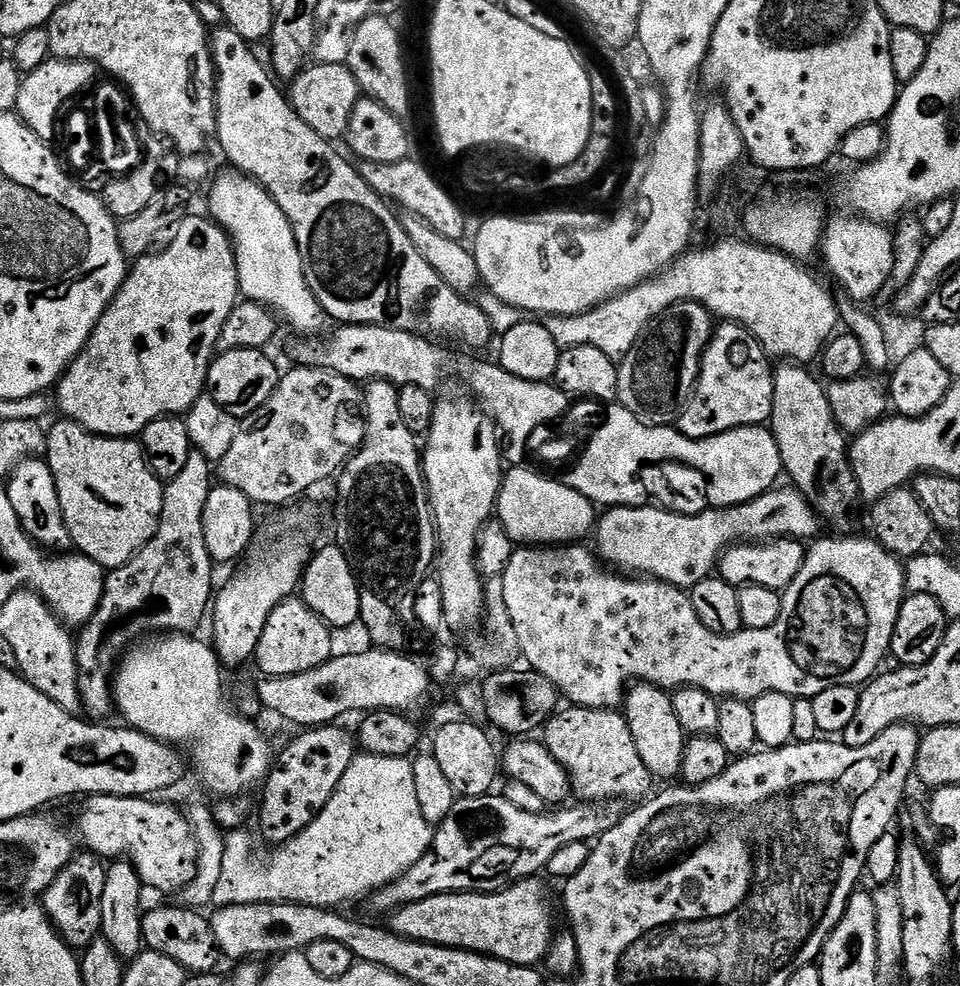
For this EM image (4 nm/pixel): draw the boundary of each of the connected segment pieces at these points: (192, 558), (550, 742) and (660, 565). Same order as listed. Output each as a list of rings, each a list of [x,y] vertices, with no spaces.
[[[194,450],[190,458],[186,458],[186,467],[178,473],[178,478],[164,484],[162,518],[154,538],[133,560],[105,575],[104,597],[100,599],[98,610],[94,610],[92,617],[79,629],[80,636],[78,632],[74,640],[80,702],[83,711],[89,712],[89,717],[108,718],[104,716],[114,712],[114,673],[125,653],[137,642],[143,641],[149,635],[148,631],[152,634],[192,634],[203,620],[205,623],[214,600],[214,561],[206,550],[206,538],[202,534],[202,510],[206,510],[206,498],[210,498],[213,487],[213,461]]]
[[[568,706],[565,712],[557,711],[544,724],[542,742],[568,772],[577,801],[640,802],[653,791],[654,778],[638,755],[634,734],[630,734],[628,717],[623,711]]]
[[[777,486],[771,492],[763,492],[758,498],[733,508],[708,508],[700,511],[704,512],[692,516],[693,514],[682,512],[667,512],[665,508],[655,506],[646,508],[608,508],[605,511],[605,516],[603,513],[599,517],[594,529],[594,537],[596,536],[595,551],[600,553],[601,559],[605,563],[615,562],[613,565],[621,571],[656,580],[664,580],[668,584],[673,584],[676,588],[691,590],[695,584],[713,575],[717,571],[721,556],[738,543],[769,539],[808,542],[821,535],[821,517],[816,509],[809,504],[808,499],[791,486],[785,486],[785,488]]]

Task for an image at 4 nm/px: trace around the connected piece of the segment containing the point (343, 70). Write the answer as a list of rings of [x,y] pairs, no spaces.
[[[309,63],[308,67],[291,81],[286,95],[292,101],[292,109],[322,138],[340,142],[347,137],[350,126],[350,114],[354,114],[354,106],[362,98],[362,93],[354,74],[348,69],[347,63],[324,64]]]

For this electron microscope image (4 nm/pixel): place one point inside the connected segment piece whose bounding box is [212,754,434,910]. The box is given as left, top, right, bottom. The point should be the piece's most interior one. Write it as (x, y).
(372, 830)

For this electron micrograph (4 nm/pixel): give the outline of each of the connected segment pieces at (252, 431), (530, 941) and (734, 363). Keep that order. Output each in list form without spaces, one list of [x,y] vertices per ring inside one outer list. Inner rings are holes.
[[[292,366],[281,375],[274,394],[254,414],[240,420],[238,438],[226,458],[218,461],[219,483],[242,490],[256,506],[291,505],[315,484],[331,481],[352,453],[359,452],[365,423],[362,388],[357,381],[328,368]]]
[[[540,878],[520,880],[503,892],[447,892],[422,902],[410,902],[396,909],[386,920],[387,927],[402,938],[434,946],[481,952],[511,964],[536,966],[552,945],[552,908],[544,901]]]
[[[731,322],[717,323],[700,363],[696,391],[678,417],[678,431],[686,438],[701,440],[735,428],[767,425],[774,406],[774,368],[768,363],[768,353],[744,327]]]

